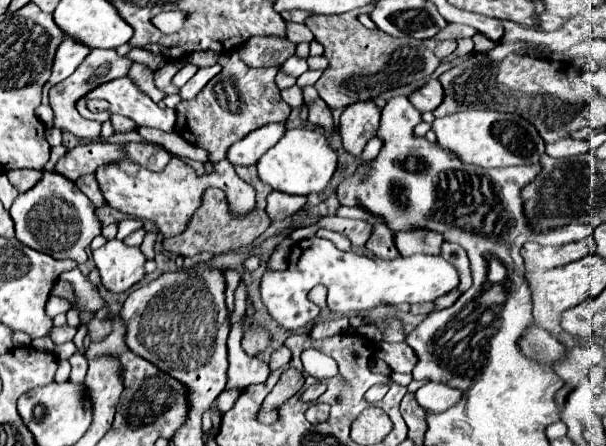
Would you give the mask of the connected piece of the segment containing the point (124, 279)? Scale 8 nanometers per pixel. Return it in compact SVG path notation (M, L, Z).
M109 240L105 246L93 250L93 260L95 260L95 266L101 272L103 286L111 292L125 292L125 290L133 288L137 282L141 282L143 276L145 276L145 268L143 268L145 256L143 256L141 248L125 246L121 240Z

